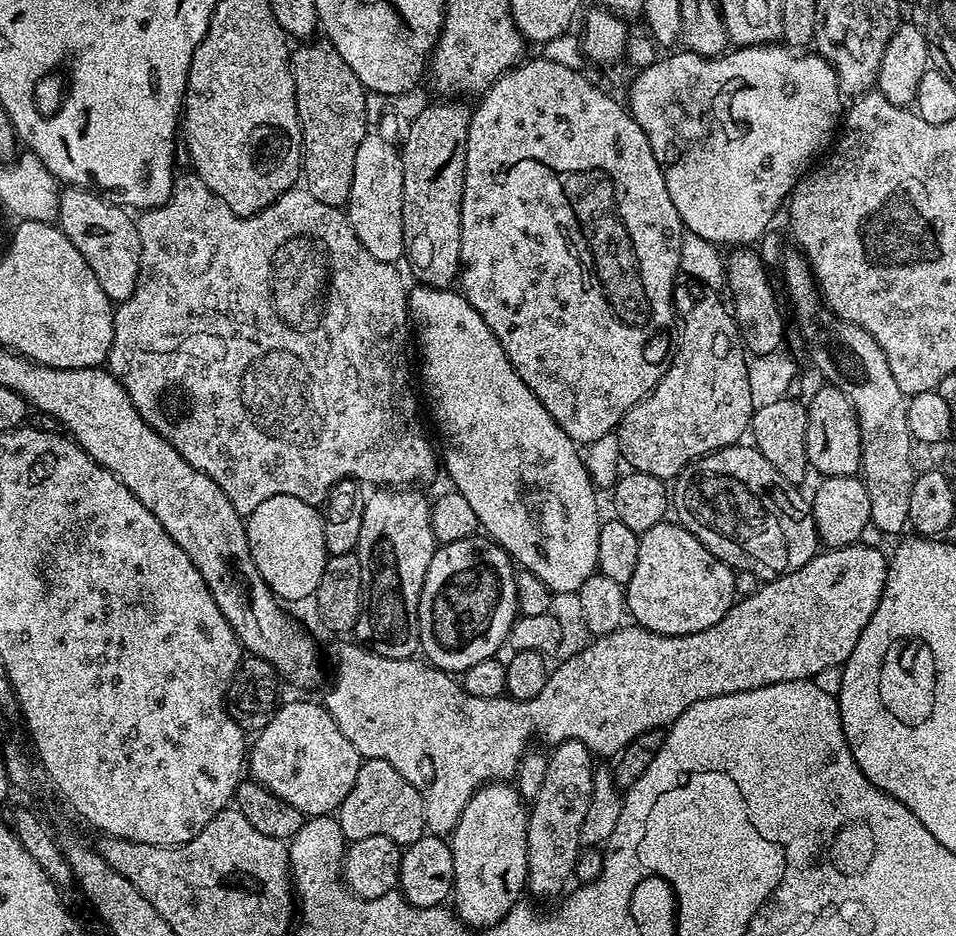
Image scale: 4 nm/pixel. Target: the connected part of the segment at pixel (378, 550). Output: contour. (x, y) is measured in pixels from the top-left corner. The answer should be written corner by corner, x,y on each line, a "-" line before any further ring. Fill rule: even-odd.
396,486
391,490
376,490
364,502
362,534
358,534
355,553
362,566
364,604
354,629
354,636
361,645
377,652
382,658
411,660
420,652
420,627
418,606
422,586
426,582
426,570
430,570
430,558
436,552
438,541
432,533
432,505
429,497
416,492
412,486

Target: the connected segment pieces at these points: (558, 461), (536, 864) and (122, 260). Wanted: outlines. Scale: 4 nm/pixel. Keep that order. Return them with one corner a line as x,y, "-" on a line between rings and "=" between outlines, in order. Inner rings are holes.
416,286
416,289
413,287
408,294
410,324
414,329
415,343
416,340
420,343
420,380
424,383
424,396
428,399
429,406
432,407
432,416
436,419
436,428
440,431
438,448
442,453
443,471
444,468
448,471
448,476
452,479
451,487
460,492
462,498
466,498
466,502
470,502
470,506
474,509
476,515
477,525
491,539
495,540
523,571
542,578
542,582
553,594
559,594
559,592
576,594
582,584
597,571
598,534
602,523
600,508
596,505
598,492
592,483
590,474
587,472
585,457
582,455
576,441
571,440
560,429
558,422
554,422
554,418
550,418
546,406
542,406
542,402
538,402
538,398
534,398
530,386
526,386
526,382
522,382
522,378
518,378
510,358
506,358
506,350
502,350
498,338
494,338
490,326
486,326
486,322
482,322
482,314
478,314
478,310
474,310
474,306
470,306
468,299
459,291
452,291
456,290
451,287
=
567,740
555,745
548,756
546,778
543,779
536,800
531,801
528,814
526,892
527,895
533,896
531,897
533,901
552,899
555,901
565,891
564,883
568,879
573,879
575,862
582,847
580,842
582,818
586,818
586,806
590,806
594,771
592,760
594,761
593,753
577,740
=
68,186
60,194
58,227
74,242
78,254
86,258
86,266
94,270
94,278
98,278
98,286
106,290
109,300
119,302
134,294
140,269
140,239
136,220
127,207
112,203
107,195
95,190

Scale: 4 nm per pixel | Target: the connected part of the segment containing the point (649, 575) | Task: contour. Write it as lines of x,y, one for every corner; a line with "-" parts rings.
679,522
650,526
639,538
638,566
626,585
627,615
639,627
663,636
698,634
698,630
710,630
714,622
722,622
737,599
733,568
714,558

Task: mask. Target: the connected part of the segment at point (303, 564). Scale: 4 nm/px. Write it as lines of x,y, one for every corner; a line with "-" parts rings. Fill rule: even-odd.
266,498
258,510
246,517
246,527
250,558
269,590
281,601
315,597
329,557
321,509
302,502
302,498

